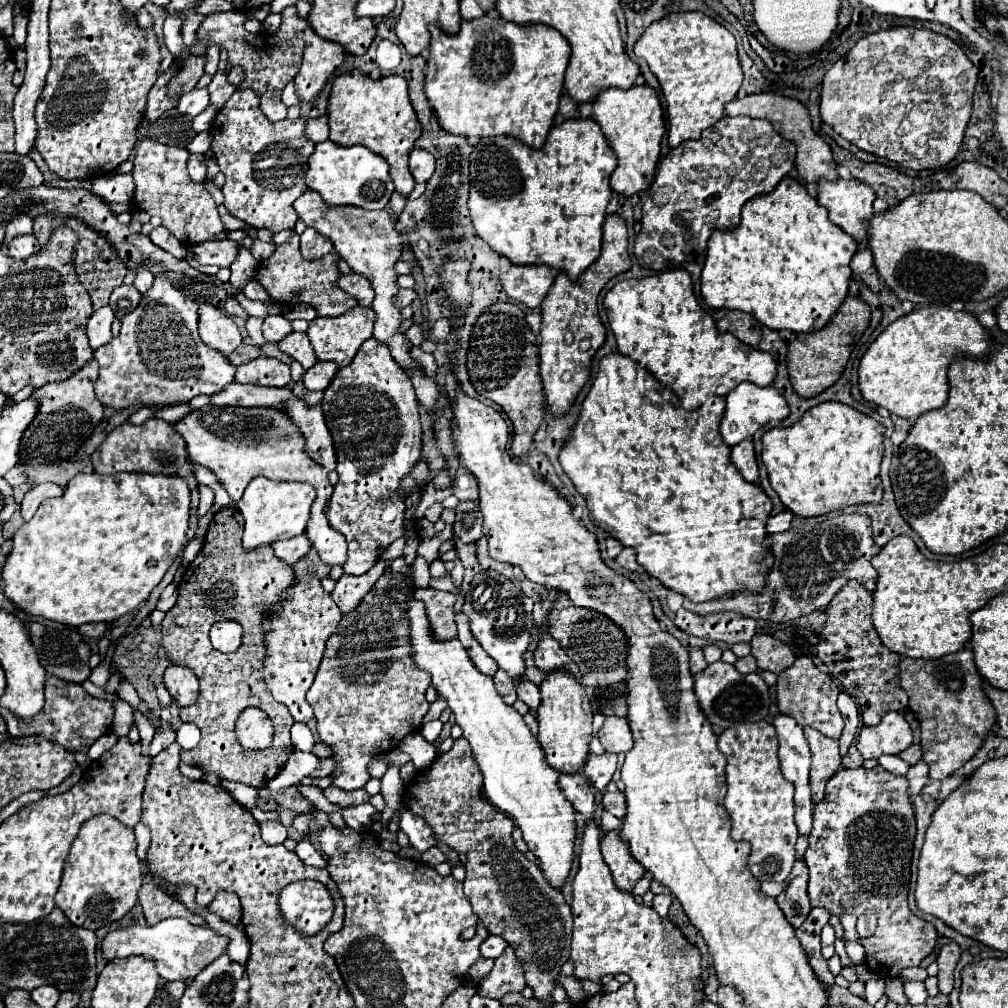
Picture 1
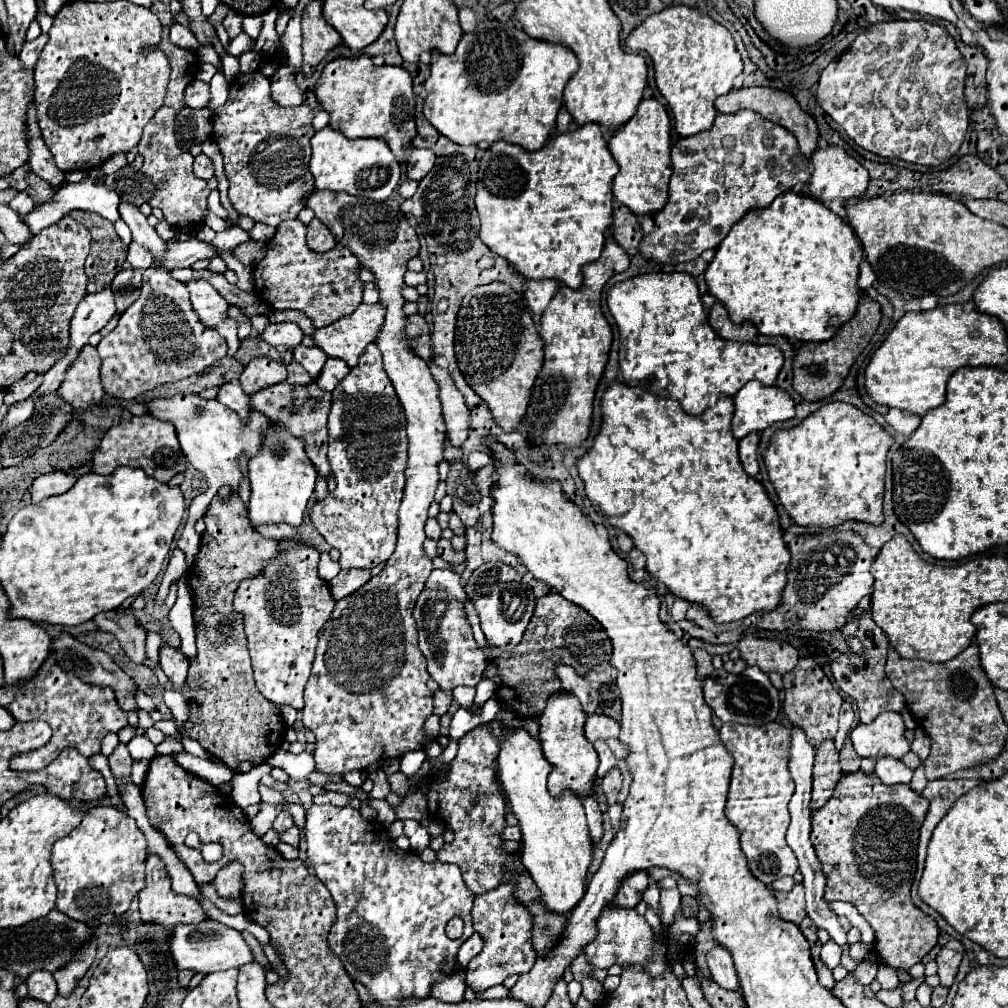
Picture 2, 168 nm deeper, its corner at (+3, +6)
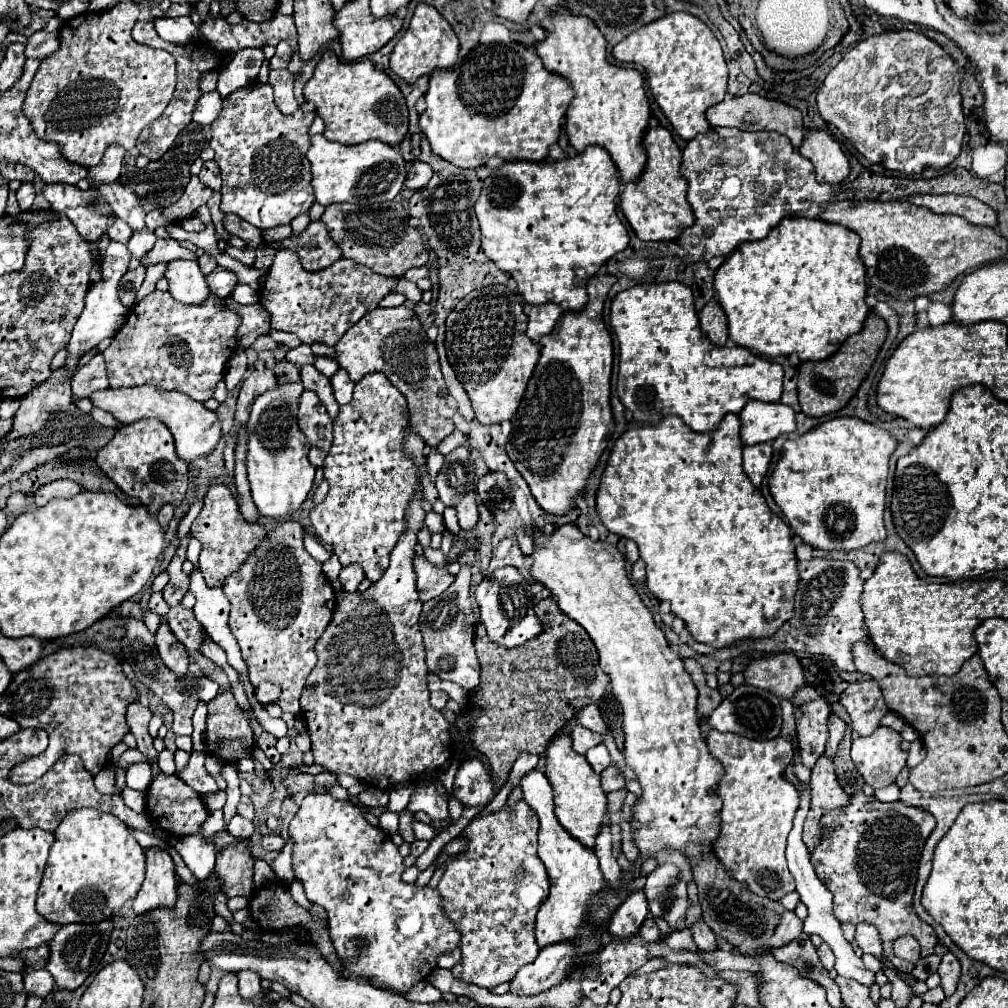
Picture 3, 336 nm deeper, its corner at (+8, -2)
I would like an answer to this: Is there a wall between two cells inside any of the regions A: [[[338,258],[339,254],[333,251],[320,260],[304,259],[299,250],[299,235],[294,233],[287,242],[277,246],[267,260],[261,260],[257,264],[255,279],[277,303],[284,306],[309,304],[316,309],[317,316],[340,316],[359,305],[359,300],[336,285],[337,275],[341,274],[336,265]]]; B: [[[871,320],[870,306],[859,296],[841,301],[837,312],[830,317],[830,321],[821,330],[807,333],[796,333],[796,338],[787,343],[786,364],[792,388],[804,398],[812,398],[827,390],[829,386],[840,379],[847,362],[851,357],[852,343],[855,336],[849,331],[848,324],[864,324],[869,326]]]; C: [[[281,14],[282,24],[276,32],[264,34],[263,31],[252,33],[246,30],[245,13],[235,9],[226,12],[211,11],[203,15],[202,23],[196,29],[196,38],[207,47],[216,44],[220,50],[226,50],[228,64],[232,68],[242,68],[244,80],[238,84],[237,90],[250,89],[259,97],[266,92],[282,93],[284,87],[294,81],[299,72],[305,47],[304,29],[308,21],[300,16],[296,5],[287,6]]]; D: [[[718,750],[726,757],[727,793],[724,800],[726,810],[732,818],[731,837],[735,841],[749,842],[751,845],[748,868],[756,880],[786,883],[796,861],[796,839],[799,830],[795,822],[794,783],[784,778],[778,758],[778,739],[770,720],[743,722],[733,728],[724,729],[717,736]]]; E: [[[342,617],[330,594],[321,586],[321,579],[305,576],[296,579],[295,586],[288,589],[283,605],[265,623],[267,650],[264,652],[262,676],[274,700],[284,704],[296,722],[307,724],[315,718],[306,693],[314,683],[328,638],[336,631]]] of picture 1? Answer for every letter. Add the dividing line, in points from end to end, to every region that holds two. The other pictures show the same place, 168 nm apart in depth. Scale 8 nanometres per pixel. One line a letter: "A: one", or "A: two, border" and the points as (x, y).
A: one
B: one
C: one
D: one
E: one

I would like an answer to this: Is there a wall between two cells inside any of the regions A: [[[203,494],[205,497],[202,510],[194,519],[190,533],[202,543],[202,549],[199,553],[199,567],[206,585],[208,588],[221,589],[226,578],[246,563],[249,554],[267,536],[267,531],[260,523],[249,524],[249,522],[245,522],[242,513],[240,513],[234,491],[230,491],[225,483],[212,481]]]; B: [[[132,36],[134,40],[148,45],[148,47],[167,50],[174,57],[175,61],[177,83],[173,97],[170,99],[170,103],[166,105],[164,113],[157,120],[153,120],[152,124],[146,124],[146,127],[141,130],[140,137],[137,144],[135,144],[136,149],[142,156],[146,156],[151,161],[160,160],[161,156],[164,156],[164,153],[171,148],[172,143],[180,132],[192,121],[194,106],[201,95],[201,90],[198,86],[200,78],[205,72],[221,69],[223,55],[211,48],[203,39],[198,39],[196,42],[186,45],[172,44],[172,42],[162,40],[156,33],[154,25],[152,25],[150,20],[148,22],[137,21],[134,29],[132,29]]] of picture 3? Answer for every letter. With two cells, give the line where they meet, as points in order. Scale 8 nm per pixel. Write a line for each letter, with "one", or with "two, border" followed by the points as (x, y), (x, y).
A: one
B: one

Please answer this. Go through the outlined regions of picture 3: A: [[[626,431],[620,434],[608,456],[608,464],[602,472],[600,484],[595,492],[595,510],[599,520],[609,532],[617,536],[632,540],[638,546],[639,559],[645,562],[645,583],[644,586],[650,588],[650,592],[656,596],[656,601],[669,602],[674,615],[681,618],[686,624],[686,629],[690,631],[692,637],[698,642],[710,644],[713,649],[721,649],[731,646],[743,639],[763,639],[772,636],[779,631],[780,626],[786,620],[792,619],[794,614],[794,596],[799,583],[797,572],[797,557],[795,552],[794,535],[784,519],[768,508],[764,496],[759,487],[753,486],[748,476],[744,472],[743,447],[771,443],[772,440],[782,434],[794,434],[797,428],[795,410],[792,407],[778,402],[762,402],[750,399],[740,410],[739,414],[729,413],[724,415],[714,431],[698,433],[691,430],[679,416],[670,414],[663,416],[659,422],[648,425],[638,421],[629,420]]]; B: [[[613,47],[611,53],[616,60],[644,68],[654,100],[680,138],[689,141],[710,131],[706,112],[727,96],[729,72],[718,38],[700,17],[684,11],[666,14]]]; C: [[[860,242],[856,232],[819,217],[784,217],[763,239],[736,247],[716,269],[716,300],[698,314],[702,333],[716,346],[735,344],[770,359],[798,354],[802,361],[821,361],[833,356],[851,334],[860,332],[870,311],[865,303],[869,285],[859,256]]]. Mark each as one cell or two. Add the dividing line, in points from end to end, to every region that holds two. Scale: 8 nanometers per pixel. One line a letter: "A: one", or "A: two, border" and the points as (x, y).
A: two, border (737, 414), (740, 424), (739, 438), (743, 446)
B: one
C: two, border (716, 300), (725, 314), (727, 337), (730, 343)

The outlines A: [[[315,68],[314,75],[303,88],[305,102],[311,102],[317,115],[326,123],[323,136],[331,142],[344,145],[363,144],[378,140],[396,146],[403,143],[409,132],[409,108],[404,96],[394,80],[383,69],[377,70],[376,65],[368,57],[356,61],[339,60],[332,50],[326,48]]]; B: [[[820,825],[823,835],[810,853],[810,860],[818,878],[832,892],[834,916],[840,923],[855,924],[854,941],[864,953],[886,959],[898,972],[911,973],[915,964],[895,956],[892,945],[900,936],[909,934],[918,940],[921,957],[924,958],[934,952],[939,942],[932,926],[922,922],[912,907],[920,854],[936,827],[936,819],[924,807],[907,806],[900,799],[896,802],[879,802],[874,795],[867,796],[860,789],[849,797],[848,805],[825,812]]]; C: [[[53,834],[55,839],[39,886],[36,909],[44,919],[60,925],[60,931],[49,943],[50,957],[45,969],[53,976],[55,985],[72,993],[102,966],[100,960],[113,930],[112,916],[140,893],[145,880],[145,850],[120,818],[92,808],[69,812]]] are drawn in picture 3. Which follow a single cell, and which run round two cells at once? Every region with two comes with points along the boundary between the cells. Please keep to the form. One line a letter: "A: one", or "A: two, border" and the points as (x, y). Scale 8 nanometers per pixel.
A: one
B: two, border (855, 925), (862, 921), (867, 921), (877, 930), (882, 954), (885, 958)
C: two, border (110, 919), (93, 923), (73, 922), (60, 927)

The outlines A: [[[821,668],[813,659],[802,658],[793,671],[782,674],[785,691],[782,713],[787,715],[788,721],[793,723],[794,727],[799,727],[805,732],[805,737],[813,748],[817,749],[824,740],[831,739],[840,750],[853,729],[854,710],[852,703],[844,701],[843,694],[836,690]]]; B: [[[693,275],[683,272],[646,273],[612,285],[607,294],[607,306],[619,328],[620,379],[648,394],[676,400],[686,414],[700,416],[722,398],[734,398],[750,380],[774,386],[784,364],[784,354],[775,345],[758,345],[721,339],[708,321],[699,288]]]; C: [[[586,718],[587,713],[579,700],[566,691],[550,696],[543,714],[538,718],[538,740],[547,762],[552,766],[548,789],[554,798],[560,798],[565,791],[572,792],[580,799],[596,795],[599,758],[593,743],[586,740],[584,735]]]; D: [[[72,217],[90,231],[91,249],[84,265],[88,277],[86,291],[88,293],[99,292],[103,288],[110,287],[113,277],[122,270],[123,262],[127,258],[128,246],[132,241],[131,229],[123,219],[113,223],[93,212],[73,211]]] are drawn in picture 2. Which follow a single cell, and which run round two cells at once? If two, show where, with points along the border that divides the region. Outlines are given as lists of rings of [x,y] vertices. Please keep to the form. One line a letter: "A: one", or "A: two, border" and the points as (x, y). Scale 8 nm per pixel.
A: two, border (844, 701), (839, 708), (837, 731), (834, 739)
B: one
C: one
D: two, border (114, 223), (116, 235), (127, 247)

